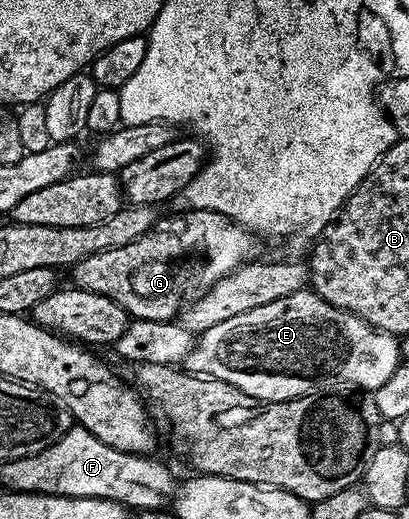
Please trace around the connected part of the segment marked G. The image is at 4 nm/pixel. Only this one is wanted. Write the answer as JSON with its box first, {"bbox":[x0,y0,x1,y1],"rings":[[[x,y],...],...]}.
{"bbox":[71,209,258,320],"rings":[[[192,209],[184,213],[185,219],[162,231],[154,229],[129,245],[119,245],[119,249],[83,257],[83,261],[71,268],[72,286],[111,297],[133,319],[176,320],[186,303],[211,289],[215,281],[250,262],[256,256],[253,254],[258,242],[254,232],[223,213]]]}

